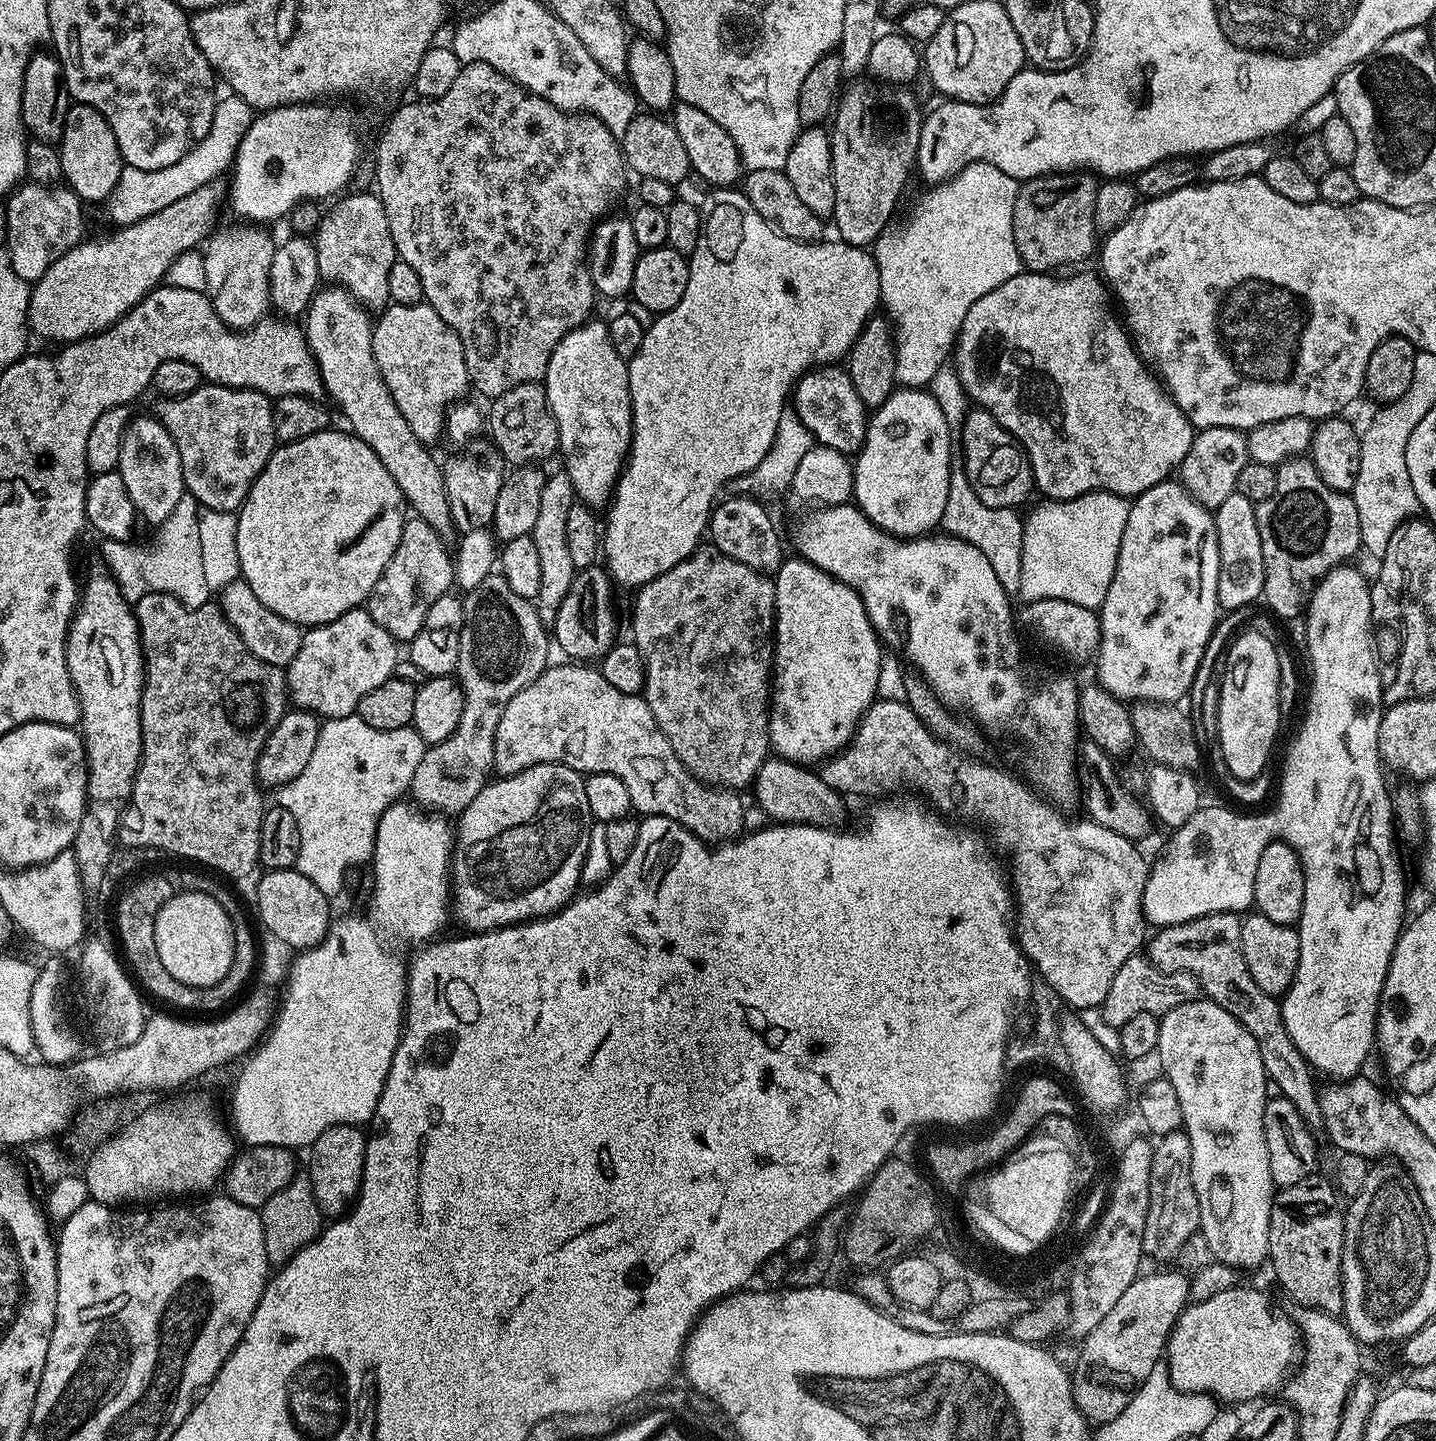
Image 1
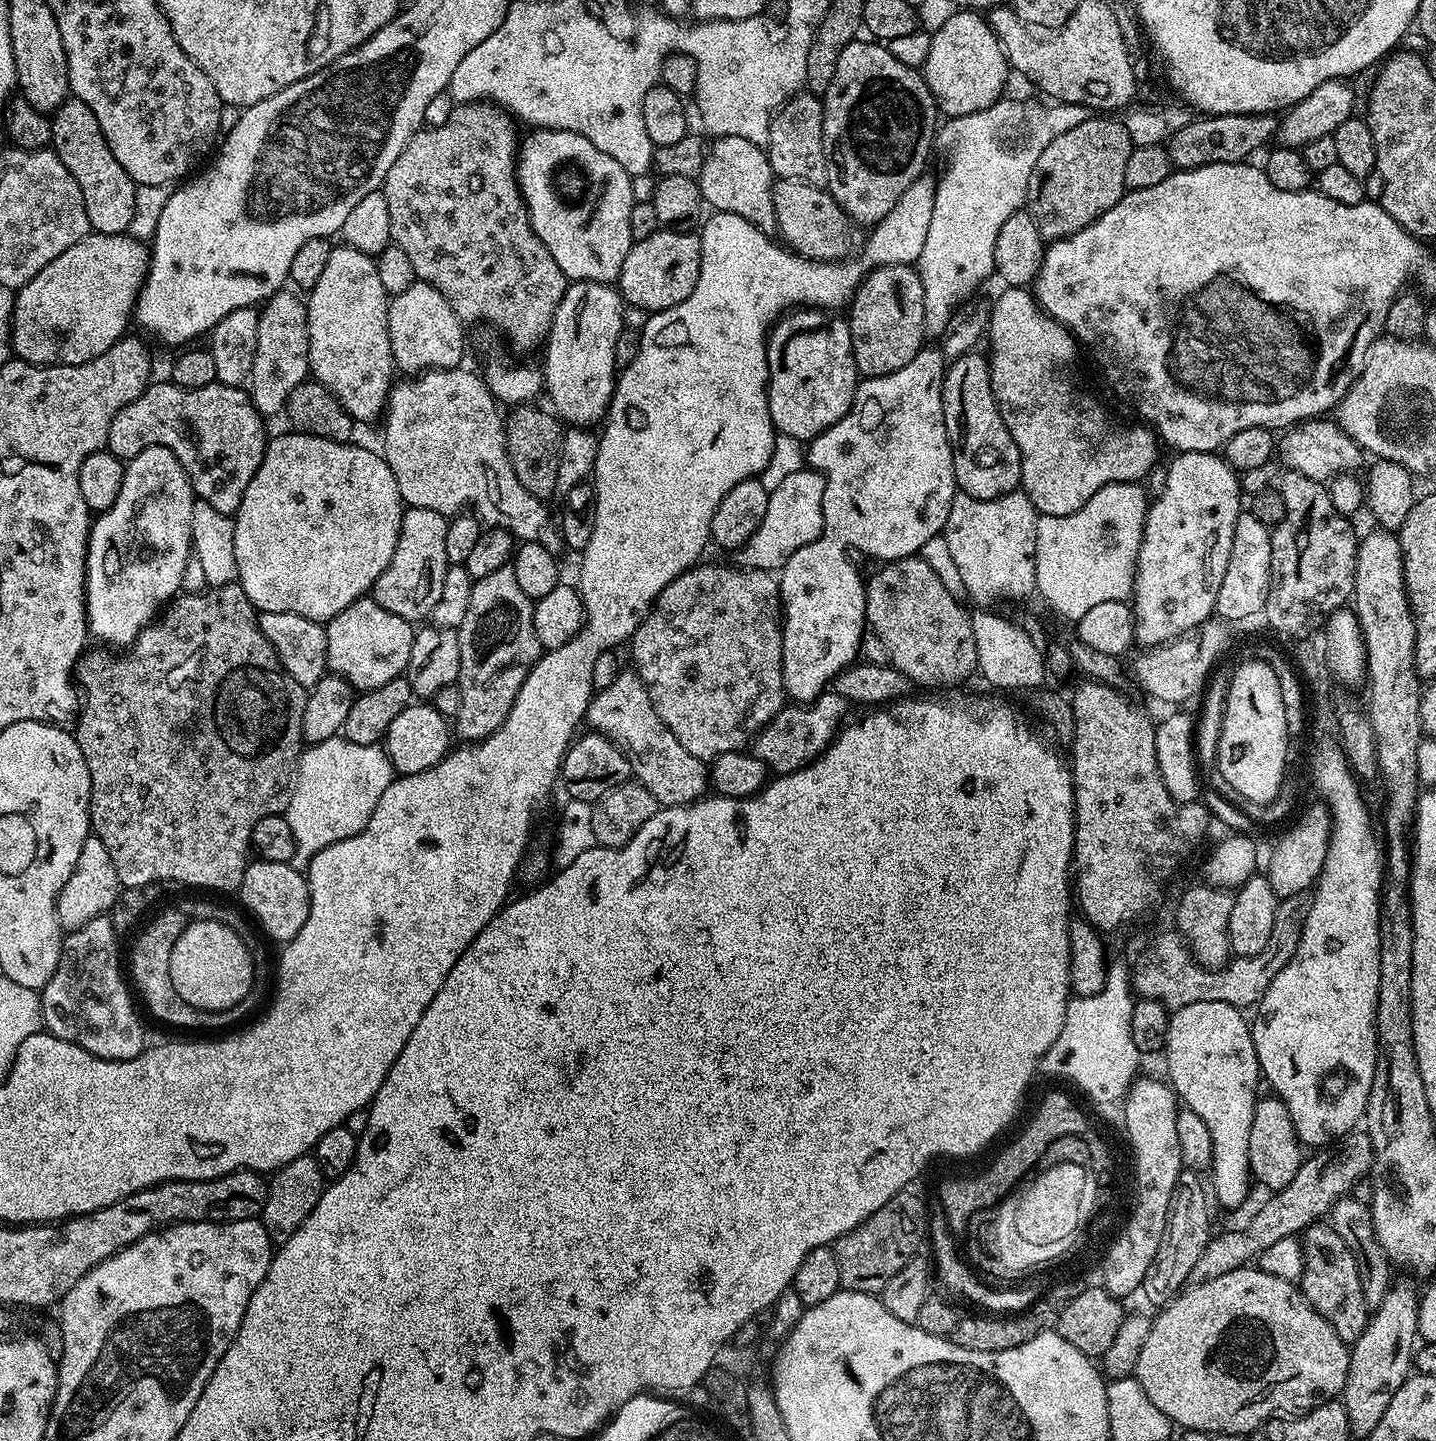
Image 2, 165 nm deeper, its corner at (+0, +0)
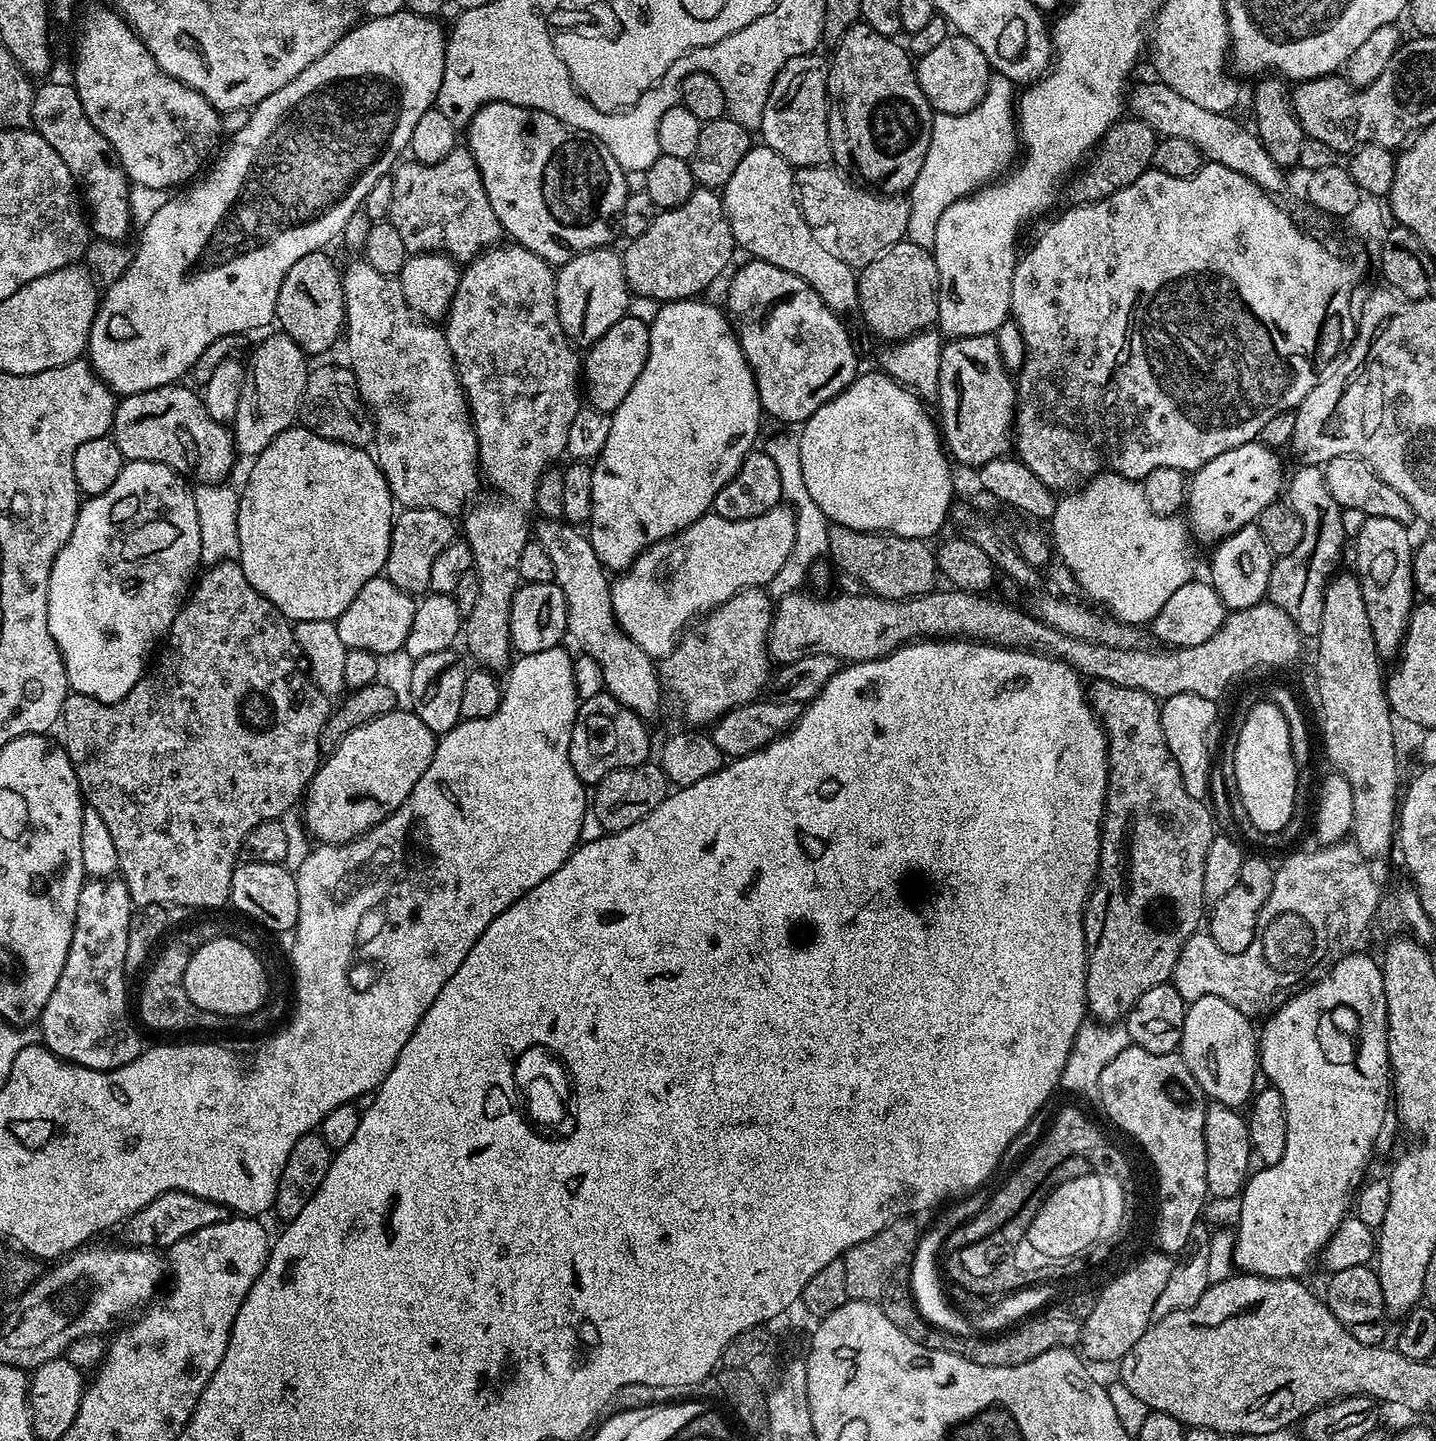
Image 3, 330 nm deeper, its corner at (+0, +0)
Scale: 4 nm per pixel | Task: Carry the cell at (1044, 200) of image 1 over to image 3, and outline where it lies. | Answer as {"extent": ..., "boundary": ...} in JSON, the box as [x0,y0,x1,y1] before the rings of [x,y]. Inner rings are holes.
{"extent":[1067,118,1157,205],"boundary":[[[1135,118],[1117,120],[1110,126],[1110,130],[1105,132],[1091,159],[1067,181],[1068,196],[1072,199],[1069,201],[1073,205],[1094,204],[1133,184],[1143,172],[1152,168],[1157,139],[1156,131],[1146,122]]]}

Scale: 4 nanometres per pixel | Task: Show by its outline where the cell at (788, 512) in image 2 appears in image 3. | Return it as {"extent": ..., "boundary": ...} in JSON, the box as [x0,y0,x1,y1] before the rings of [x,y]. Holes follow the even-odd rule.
{"extent":[611,506,796,656],"boundary":[[[777,506],[766,510],[766,514],[758,514],[758,518],[745,520],[727,520],[715,514],[698,518],[681,532],[644,549],[629,568],[611,581],[616,620],[623,632],[638,642],[648,656],[668,656],[676,649],[676,642],[685,629],[697,618],[713,612],[719,604],[742,590],[767,586],[774,574],[782,570],[782,562],[791,554],[795,537],[796,515],[787,506]]]}

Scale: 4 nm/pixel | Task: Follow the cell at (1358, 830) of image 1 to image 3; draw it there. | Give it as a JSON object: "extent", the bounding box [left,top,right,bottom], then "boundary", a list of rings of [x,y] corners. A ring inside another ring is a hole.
{"extent":[1232,950,1390,1280],"boundary":[[[1353,950],[1348,953],[1347,956],[1343,956],[1336,964],[1332,966],[1328,971],[1327,976],[1321,976],[1319,980],[1314,984],[1309,984],[1300,989],[1296,995],[1292,996],[1287,1000],[1281,1008],[1277,1008],[1271,1016],[1267,1017],[1263,1021],[1264,1032],[1259,1033],[1258,1036],[1258,1066],[1259,1069],[1264,1070],[1268,1075],[1268,1080],[1271,1087],[1278,1090],[1278,1094],[1282,1094],[1282,1102],[1286,1102],[1286,1154],[1282,1154],[1282,1158],[1278,1158],[1278,1162],[1267,1165],[1259,1171],[1253,1171],[1249,1175],[1248,1183],[1245,1184],[1243,1192],[1240,1193],[1240,1220],[1238,1223],[1238,1230],[1240,1233],[1236,1236],[1236,1245],[1232,1248],[1232,1260],[1237,1264],[1241,1273],[1250,1276],[1265,1276],[1266,1278],[1274,1278],[1275,1280],[1291,1280],[1293,1278],[1304,1278],[1307,1277],[1308,1267],[1312,1264],[1312,1259],[1319,1257],[1324,1251],[1324,1247],[1327,1246],[1328,1240],[1338,1230],[1338,1226],[1344,1221],[1345,1216],[1349,1215],[1350,1209],[1354,1204],[1354,1189],[1357,1187],[1356,1179],[1360,1176],[1360,1171],[1368,1164],[1368,1159],[1372,1156],[1372,1147],[1376,1144],[1376,1139],[1380,1136],[1380,1131],[1384,1128],[1384,1107],[1389,1107],[1390,1104],[1390,1065],[1388,1062],[1388,1019],[1386,1018],[1386,994],[1384,993],[1384,973],[1381,965],[1376,964],[1371,960],[1370,957],[1364,953],[1364,950]]]}

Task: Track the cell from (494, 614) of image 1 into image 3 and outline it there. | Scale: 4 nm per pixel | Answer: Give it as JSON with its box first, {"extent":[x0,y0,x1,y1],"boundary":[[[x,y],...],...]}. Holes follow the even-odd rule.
{"extent":[443,242,582,674],"boundary":[[[515,242],[489,248],[461,271],[458,290],[448,307],[443,329],[464,397],[468,399],[468,413],[472,416],[480,451],[480,471],[483,479],[487,483],[489,480],[500,495],[481,504],[473,503],[462,516],[462,536],[470,546],[472,567],[480,580],[478,602],[474,602],[474,610],[470,610],[463,621],[462,636],[465,641],[468,639],[475,663],[489,672],[500,674],[514,659],[510,610],[514,594],[522,583],[518,561],[522,549],[530,543],[528,515],[533,515],[536,506],[536,484],[546,469],[553,467],[559,456],[565,455],[570,422],[574,422],[574,414],[578,414],[582,407],[582,360],[580,356],[576,357],[577,349],[562,330],[558,318],[553,265]]]}

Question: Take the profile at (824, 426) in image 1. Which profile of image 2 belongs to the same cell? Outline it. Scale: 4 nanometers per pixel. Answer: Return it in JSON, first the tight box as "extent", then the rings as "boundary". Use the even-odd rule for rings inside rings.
{"extent":[768,307,858,442],"boundary":[[[801,307],[799,310],[789,311],[780,317],[772,326],[771,332],[768,333],[768,409],[770,410],[770,418],[772,419],[772,427],[782,436],[793,436],[795,440],[801,442],[811,442],[815,436],[822,434],[830,426],[834,426],[844,415],[852,409],[852,400],[856,396],[856,386],[858,383],[858,373],[856,371],[856,363],[854,362],[854,354],[852,353],[852,343],[850,342],[850,330],[848,329],[847,319],[838,317],[839,315],[829,315],[827,311],[819,308]]]}

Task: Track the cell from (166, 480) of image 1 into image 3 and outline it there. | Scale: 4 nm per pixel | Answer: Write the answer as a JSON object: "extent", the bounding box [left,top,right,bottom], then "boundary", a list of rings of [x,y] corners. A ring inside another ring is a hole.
{"extent":[48,460,202,704],"boundary":[[[129,460],[118,474],[114,486],[110,486],[110,490],[97,496],[89,496],[81,503],[80,513],[74,522],[74,530],[66,546],[62,546],[50,570],[50,590],[48,591],[48,629],[64,659],[68,687],[71,691],[80,692],[98,702],[113,704],[126,698],[126,694],[130,694],[130,690],[134,690],[134,686],[143,678],[158,645],[165,639],[169,626],[174,622],[174,618],[180,612],[180,607],[193,587],[192,571],[200,564],[202,534],[198,530],[198,510],[194,506],[194,492],[191,487],[188,489],[188,484],[189,481],[170,466],[145,460]]]}

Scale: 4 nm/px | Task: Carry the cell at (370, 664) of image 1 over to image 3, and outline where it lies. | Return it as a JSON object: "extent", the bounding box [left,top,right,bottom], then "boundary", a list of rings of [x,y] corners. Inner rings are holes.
{"extent":[335,576,417,658],"boundary":[[[375,576],[358,590],[358,594],[354,594],[354,602],[350,602],[350,606],[346,606],[344,613],[335,620],[338,634],[349,649],[370,650],[375,656],[387,658],[391,652],[399,653],[403,649],[406,634],[410,634],[410,626],[414,626],[416,606],[417,601],[394,586],[387,576]]]}

